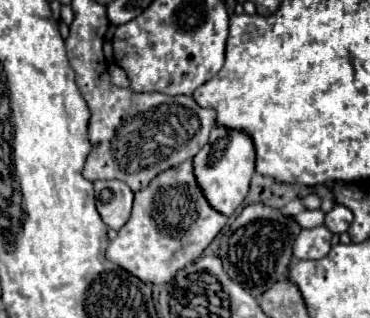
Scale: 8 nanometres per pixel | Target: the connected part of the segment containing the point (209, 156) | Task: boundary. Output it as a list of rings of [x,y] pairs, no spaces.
[[[215,127],[211,131],[209,143],[195,155],[195,177],[199,179],[199,187],[207,195],[211,207],[215,207],[219,213],[227,217],[231,217],[235,209],[243,203],[253,173],[255,173],[255,147],[253,139],[245,131]]]

